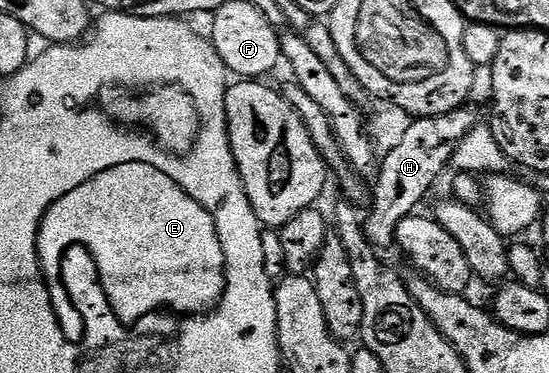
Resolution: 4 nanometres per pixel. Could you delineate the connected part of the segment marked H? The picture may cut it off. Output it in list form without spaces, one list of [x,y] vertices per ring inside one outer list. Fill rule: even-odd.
[[[469,108],[455,110],[452,114],[440,114],[434,118],[414,117],[411,128],[404,135],[403,140],[395,148],[384,154],[381,159],[381,171],[375,179],[377,191],[374,194],[372,191],[371,194],[373,211],[367,214],[367,217],[364,219],[365,235],[374,250],[386,252],[385,250],[394,249],[399,224],[418,209],[417,205],[428,196],[429,189],[440,180],[441,173],[447,168],[450,169],[453,153],[456,152],[459,144],[465,139],[466,134],[473,129],[474,125],[475,119],[473,119],[473,114],[469,111]]]

